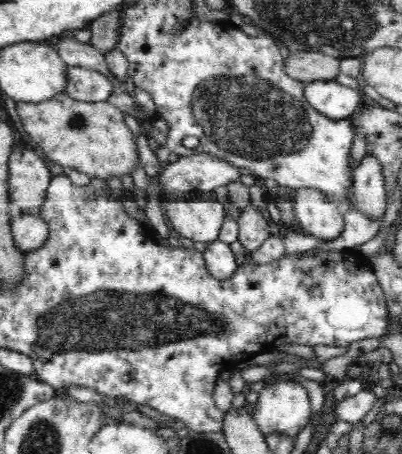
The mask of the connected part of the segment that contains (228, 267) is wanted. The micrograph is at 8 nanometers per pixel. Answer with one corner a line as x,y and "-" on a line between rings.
217,239
208,243
202,252
209,275
221,281
232,279
240,267
236,264
235,254
229,245

